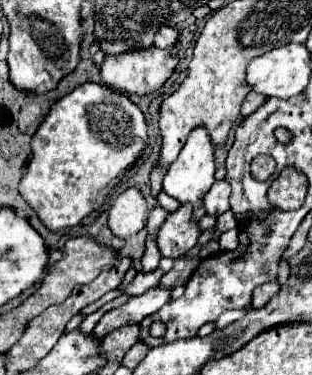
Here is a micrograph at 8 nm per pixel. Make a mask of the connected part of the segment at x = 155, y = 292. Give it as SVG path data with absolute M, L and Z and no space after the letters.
M154 286L154 288L150 288L148 292L144 292L144 294L140 294L140 296L130 296L126 304L108 310L108 312L100 318L100 322L96 324L96 328L94 328L92 334L94 334L98 340L102 340L104 334L116 330L118 326L142 322L142 320L148 318L150 314L158 312L164 304L168 304L170 298L172 298L170 294L172 294L172 288Z

